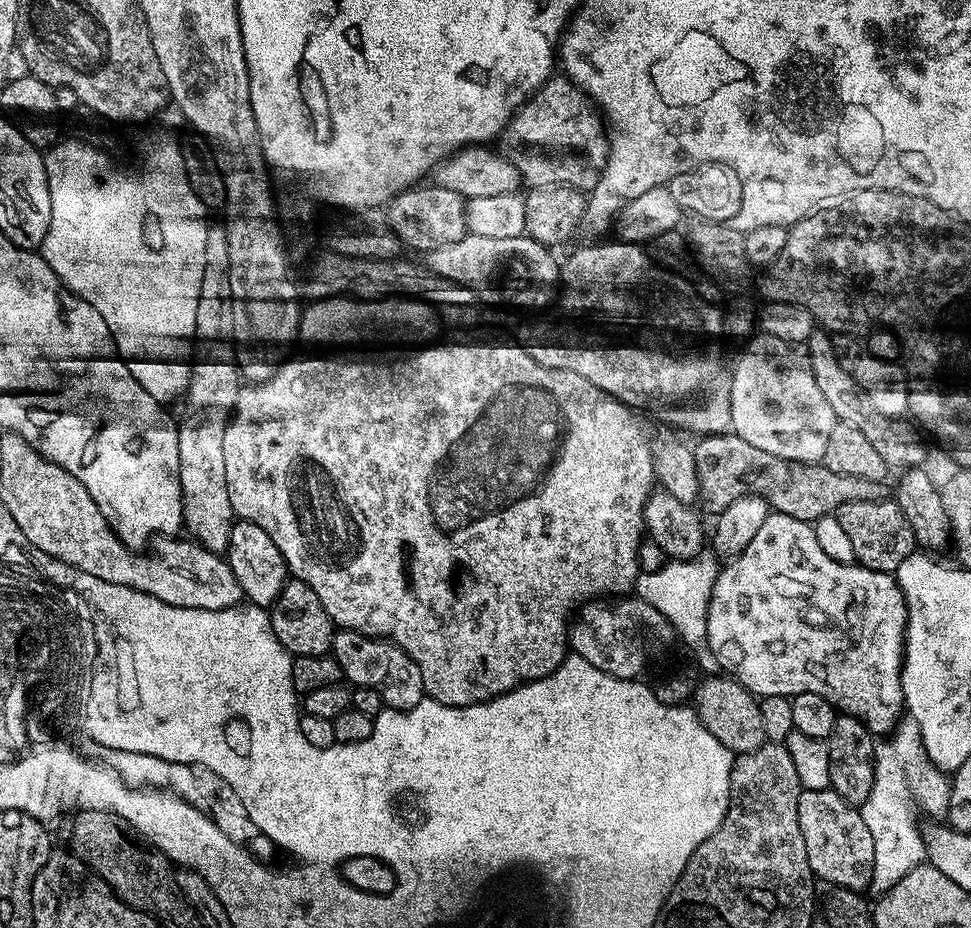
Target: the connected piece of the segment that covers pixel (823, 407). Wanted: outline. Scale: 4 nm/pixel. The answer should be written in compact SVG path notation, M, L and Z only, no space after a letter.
M757 335L757 340L749 339L748 352L740 356L736 369L732 372L728 397L732 415L731 431L746 438L746 442L758 446L758 450L767 450L778 458L786 458L803 464L823 461L826 454L826 442L830 439L830 430L838 422L834 410L822 398L822 390L814 382L812 368L808 365L807 355L799 347L782 342L773 336Z

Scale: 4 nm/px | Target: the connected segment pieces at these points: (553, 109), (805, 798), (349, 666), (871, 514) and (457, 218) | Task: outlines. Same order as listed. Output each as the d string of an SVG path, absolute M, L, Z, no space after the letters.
M563 74L553 75L533 96L524 101L524 107L512 114L512 120L502 133L502 141L508 149L506 155L520 171L520 179L532 188L545 184L579 185L579 180L595 181L608 163L609 133L605 121L591 100Z
M831 786L826 790L803 790L798 798L798 822L802 826L802 842L806 842L806 858L817 881L863 893L874 871L874 843L859 807L848 804Z
M340 630L333 635L330 654L338 662L343 679L349 685L357 688L370 686L370 690L374 690L378 693L378 698L382 698L385 708L405 712L426 699L422 670L418 670L418 662L414 662L414 658L410 658L406 650L402 650L391 640Z
M891 499L846 502L834 515L838 522L842 522L842 530L846 530L850 543L854 545L855 563L870 570L895 573L896 568L902 566L903 560L910 558L910 554L917 551L914 530L898 504Z
M435 186L424 187L405 188L386 205L388 225L394 230L401 245L405 249L413 248L421 254L438 250L438 246L450 246L450 242L458 242L463 236L469 235L464 209L465 197L454 190Z

